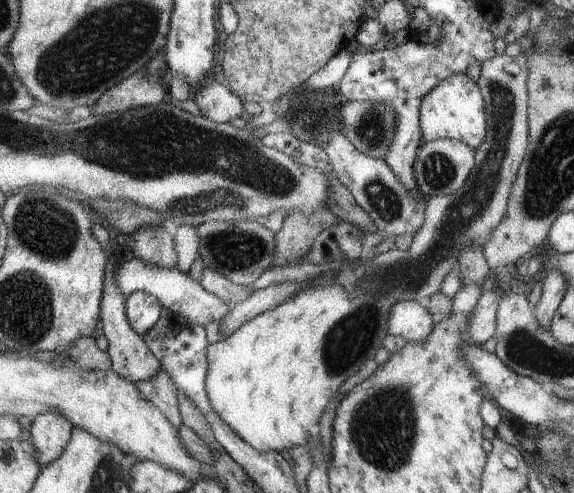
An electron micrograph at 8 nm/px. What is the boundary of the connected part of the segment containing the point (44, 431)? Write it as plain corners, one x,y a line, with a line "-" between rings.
46,412
34,418
30,426
30,438
38,448
42,468
62,456
66,446
74,438
74,424
60,412

